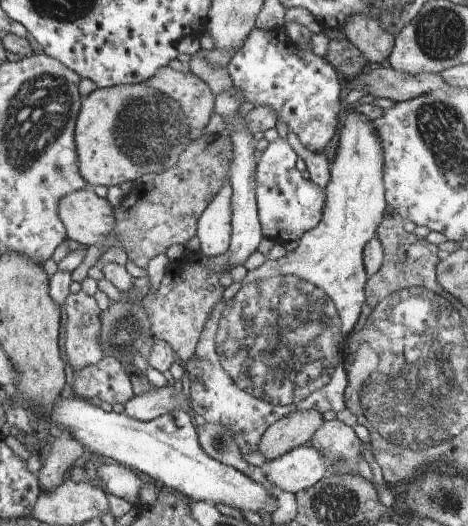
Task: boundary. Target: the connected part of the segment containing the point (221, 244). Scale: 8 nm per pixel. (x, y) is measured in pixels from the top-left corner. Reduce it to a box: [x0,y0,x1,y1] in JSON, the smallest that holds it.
[195,180,233,257]

